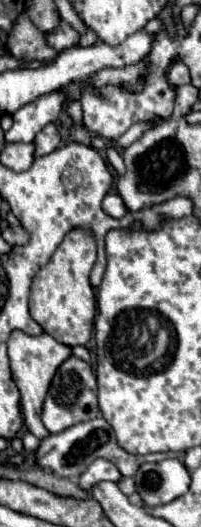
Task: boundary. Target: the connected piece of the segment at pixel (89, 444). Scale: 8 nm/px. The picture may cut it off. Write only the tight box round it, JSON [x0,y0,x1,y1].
[35,416,185,478]

